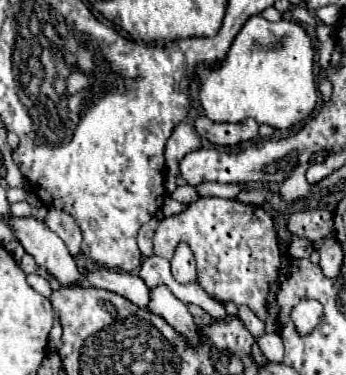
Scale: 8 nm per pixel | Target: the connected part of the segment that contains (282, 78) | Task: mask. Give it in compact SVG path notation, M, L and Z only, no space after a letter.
M251 16L235 36L229 56L217 68L197 64L199 102L205 116L213 122L241 122L255 118L259 124L269 124L277 130L293 128L307 118L317 104L313 48L307 32L293 20L269 22L261 16Z

